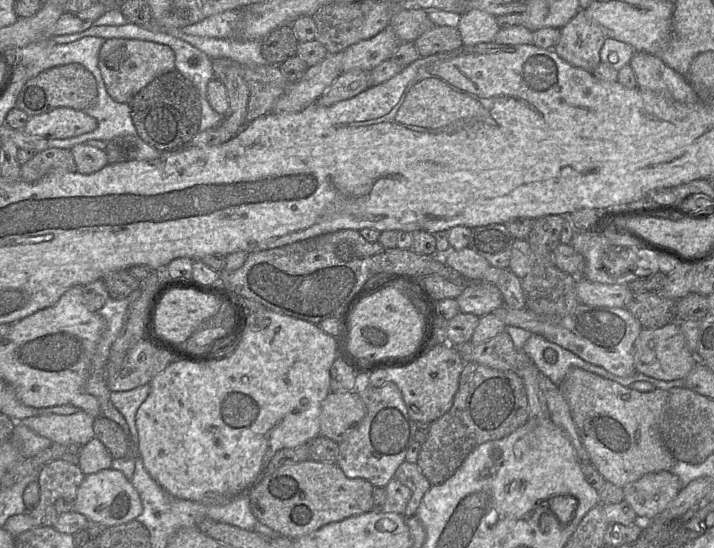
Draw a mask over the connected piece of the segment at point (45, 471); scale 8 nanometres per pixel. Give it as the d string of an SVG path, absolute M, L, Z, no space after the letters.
M62 458L46 463L38 472L40 489L38 504L28 511L34 527L41 526L46 509L59 498L75 501L76 492L85 478L77 464Z

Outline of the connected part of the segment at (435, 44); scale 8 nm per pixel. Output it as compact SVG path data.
M434 25L420 37L414 44L422 57L439 52L449 52L463 46L462 38L457 28Z

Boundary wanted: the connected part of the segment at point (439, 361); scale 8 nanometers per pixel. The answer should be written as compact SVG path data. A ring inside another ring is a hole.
M449 344L436 345L426 356L408 367L372 373L368 376L367 384L373 387L395 384L401 391L409 417L415 422L432 423L452 407L464 365L465 361L455 347Z

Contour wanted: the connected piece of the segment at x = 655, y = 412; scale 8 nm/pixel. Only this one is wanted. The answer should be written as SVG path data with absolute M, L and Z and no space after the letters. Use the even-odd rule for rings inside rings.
M572 368L558 385L570 407L591 463L606 481L623 488L648 473L670 471L674 457L664 444L659 424L669 391L641 392L581 368Z

